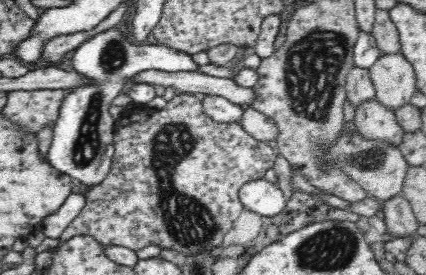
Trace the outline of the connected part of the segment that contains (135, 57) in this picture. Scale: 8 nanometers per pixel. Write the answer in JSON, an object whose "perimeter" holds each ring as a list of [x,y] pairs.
{"perimeter":[[[106,30],[97,33],[95,38],[86,40],[74,53],[74,70],[89,79],[94,86],[80,86],[67,91],[59,109],[58,121],[53,127],[53,137],[47,155],[54,169],[78,179],[85,186],[85,193],[72,193],[64,203],[50,215],[42,219],[40,229],[48,239],[59,239],[60,234],[79,216],[86,205],[88,193],[106,179],[111,169],[111,159],[115,153],[113,135],[117,121],[110,114],[112,99],[120,95],[122,87],[136,73],[158,70],[170,73],[194,71],[198,69],[192,57],[151,40],[148,45],[133,45],[125,40],[125,30]]]}

